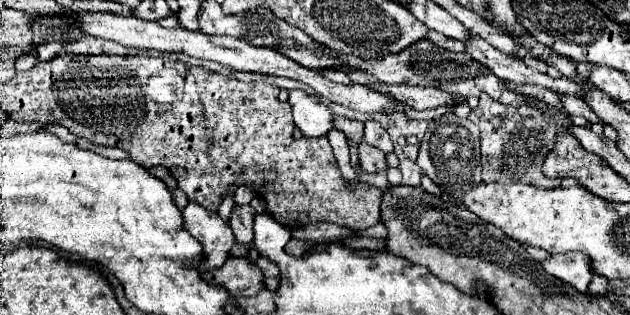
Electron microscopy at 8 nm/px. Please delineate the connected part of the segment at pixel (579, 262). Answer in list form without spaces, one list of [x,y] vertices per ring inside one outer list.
[[[560,253],[560,255],[552,255],[548,257],[542,267],[546,273],[570,283],[572,287],[576,287],[576,291],[586,293],[594,273],[590,267],[592,261],[588,261],[588,257],[584,257],[584,253]]]

